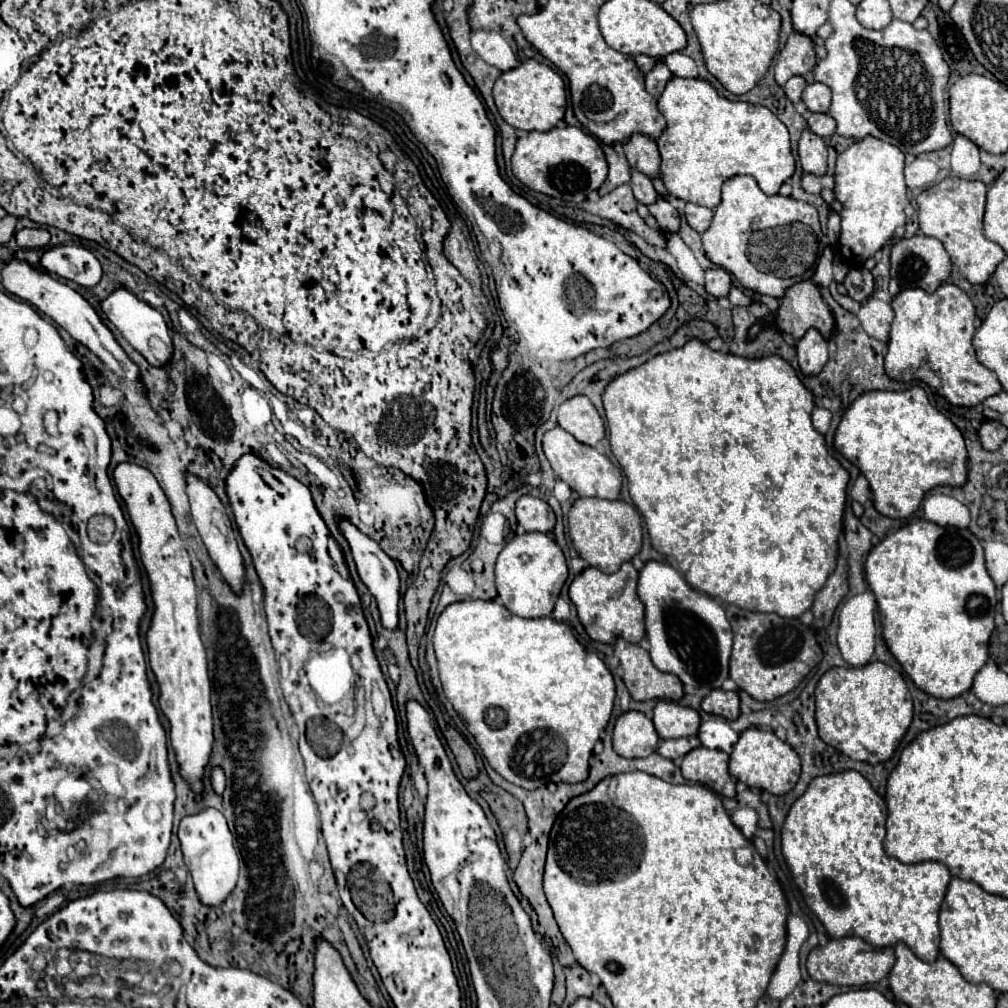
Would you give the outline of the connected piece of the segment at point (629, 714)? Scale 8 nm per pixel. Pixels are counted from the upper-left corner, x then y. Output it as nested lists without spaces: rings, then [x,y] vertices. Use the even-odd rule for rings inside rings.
[[[626,711],[614,725],[614,751],[622,757],[648,757],[656,751],[658,733],[654,723],[640,711]]]

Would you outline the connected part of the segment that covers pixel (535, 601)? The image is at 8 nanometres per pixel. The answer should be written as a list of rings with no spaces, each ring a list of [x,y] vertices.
[[[544,533],[516,535],[500,551],[495,564],[496,589],[502,605],[518,617],[548,617],[566,583],[568,567],[562,549]]]

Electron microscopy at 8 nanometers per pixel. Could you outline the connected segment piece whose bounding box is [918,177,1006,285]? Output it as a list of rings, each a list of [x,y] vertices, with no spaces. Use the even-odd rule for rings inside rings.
[[[948,177],[924,189],[918,195],[920,231],[924,235],[930,235],[942,241],[952,263],[960,269],[960,273],[972,285],[986,283],[992,277],[996,265],[1006,257],[1004,249],[998,243],[984,237],[984,231],[982,231],[984,203],[986,203],[986,185],[982,181],[962,179],[962,177]]]

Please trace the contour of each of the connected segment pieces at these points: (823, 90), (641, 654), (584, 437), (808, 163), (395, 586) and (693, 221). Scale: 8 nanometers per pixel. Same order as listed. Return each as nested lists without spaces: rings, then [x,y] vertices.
[[[810,83],[804,87],[802,93],[802,101],[806,103],[806,107],[814,113],[826,113],[830,107],[830,89],[824,83]]]
[[[618,639],[614,645],[614,655],[620,659],[620,665],[624,669],[624,685],[634,701],[682,699],[682,681],[672,673],[658,671],[650,661],[648,651],[644,651],[640,645]]]
[[[576,395],[560,405],[558,425],[584,445],[594,447],[604,437],[604,421],[584,395]]]
[[[808,127],[802,131],[798,141],[798,157],[806,173],[816,173],[820,177],[826,173],[826,143]]]
[[[338,515],[336,517],[336,525],[340,529],[340,533],[346,537],[350,549],[352,549],[352,557],[358,569],[360,579],[364,581],[364,585],[368,587],[368,591],[374,595],[374,599],[378,601],[378,609],[380,609],[380,617],[386,629],[396,629],[398,625],[398,599],[400,599],[400,579],[398,579],[398,571],[394,561],[380,549],[380,545],[370,539],[368,535],[364,535],[348,517]]]
[[[686,203],[686,209],[684,209],[684,217],[688,221],[688,225],[698,231],[698,233],[704,233],[710,223],[712,223],[712,217],[714,217],[714,211],[708,209],[708,207],[702,207],[702,205],[694,205],[694,203]]]

